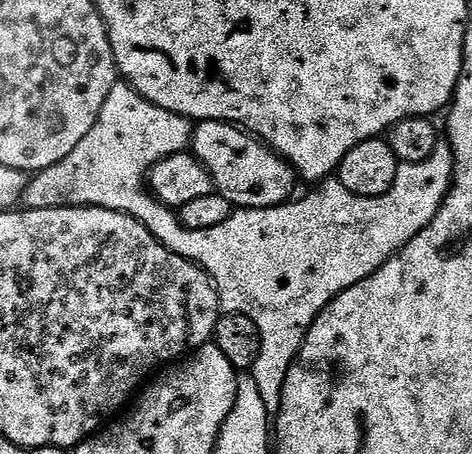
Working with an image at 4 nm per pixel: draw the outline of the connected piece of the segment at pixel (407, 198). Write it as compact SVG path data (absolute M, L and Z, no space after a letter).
M118 81L111 92L107 92L107 104L103 104L103 112L99 112L95 128L91 128L91 132L87 132L87 136L83 136L83 140L79 140L79 144L75 144L75 148L71 148L71 152L59 160L59 164L51 164L51 168L36 171L28 179L23 206L26 210L60 206L98 206L108 210L122 210L124 214L139 220L139 224L143 224L143 228L147 228L147 232L151 232L151 236L155 236L155 240L162 242L168 250L202 266L217 286L222 311L225 314L247 316L255 320L259 328L261 355L259 360L255 360L251 373L255 384L259 384L267 412L270 416L276 416L283 404L283 388L289 370L297 360L307 332L317 323L317 317L344 290L358 286L376 270L383 268L383 264L401 253L401 249L412 238L419 236L423 228L433 223L433 217L449 195L455 165L453 148L448 141L441 140L427 160L419 164L400 163L395 184L378 198L355 196L355 192L347 192L347 188L343 188L338 178L330 176L314 189L318 190L310 198L298 197L283 206L262 210L241 208L215 228L189 230L181 223L176 209L154 199L147 189L147 179L158 162L182 153L190 145L194 131L195 126L190 119L151 104L128 82Z

